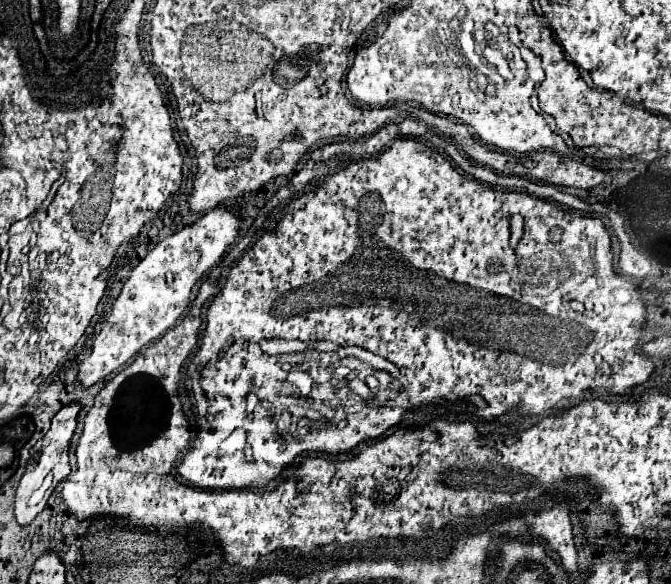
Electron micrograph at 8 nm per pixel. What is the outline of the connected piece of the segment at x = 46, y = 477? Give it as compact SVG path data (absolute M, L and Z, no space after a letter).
M73 401L69 405L65 405L53 419L51 419L51 429L47 431L47 435L43 439L39 439L33 447L31 447L31 459L27 465L27 471L17 487L17 495L15 495L15 517L19 521L19 525L29 525L35 515L39 511L43 511L43 507L47 505L47 499L51 497L55 485L69 475L71 465L69 465L69 445L71 445L71 437L77 429L77 417L81 411L81 403Z

